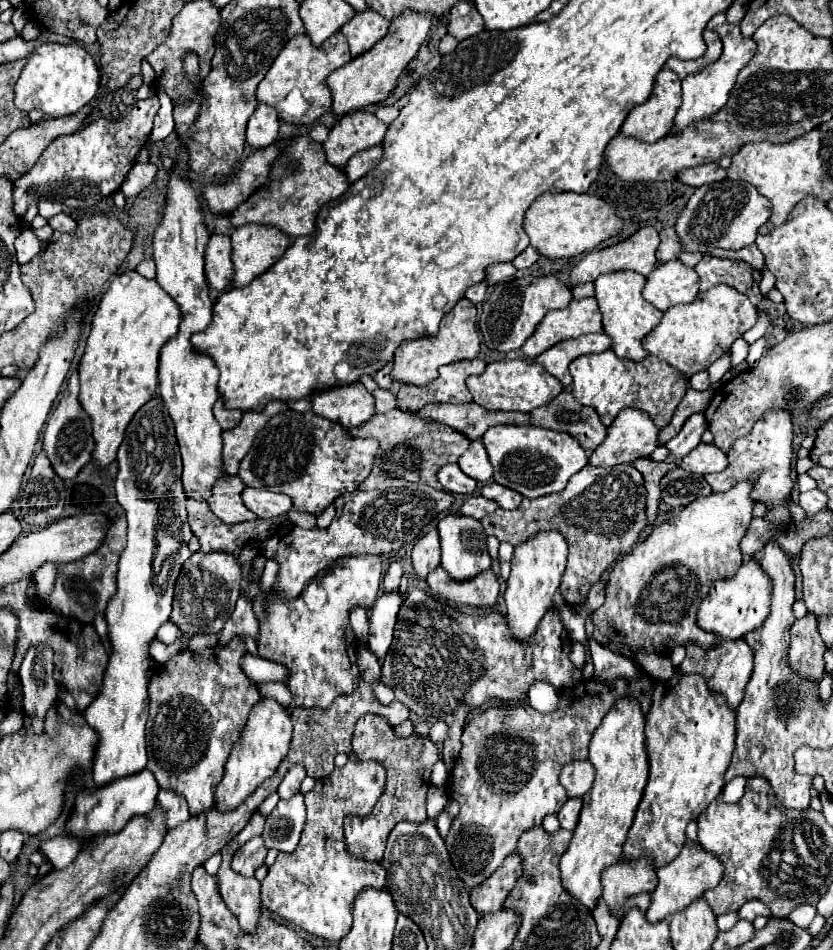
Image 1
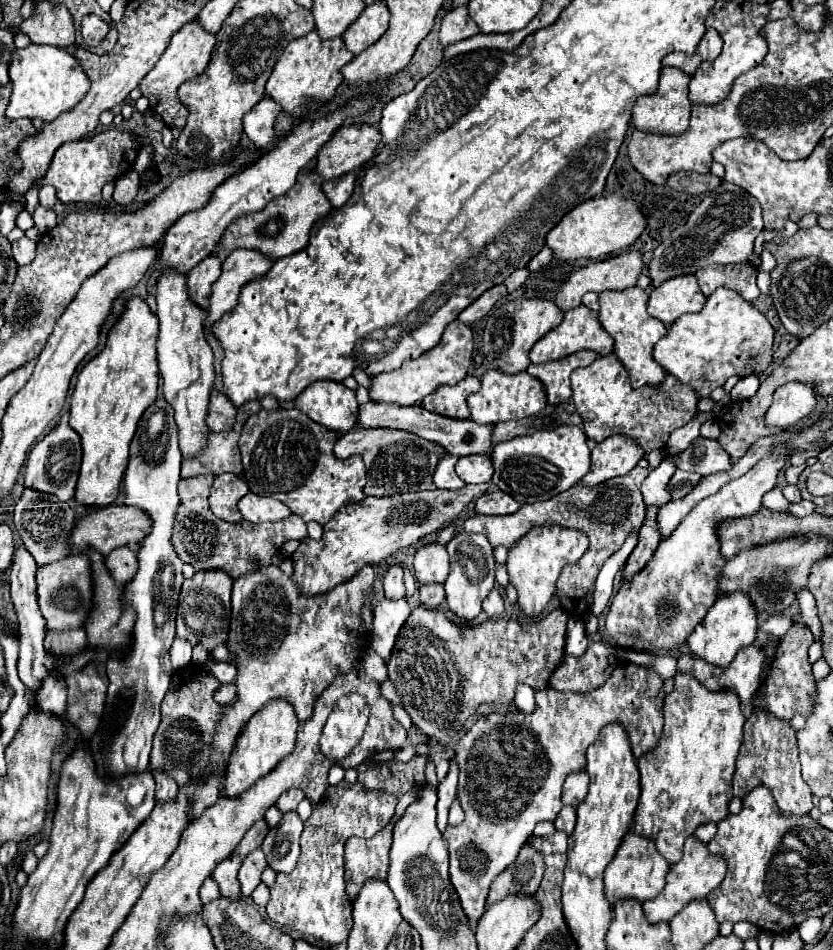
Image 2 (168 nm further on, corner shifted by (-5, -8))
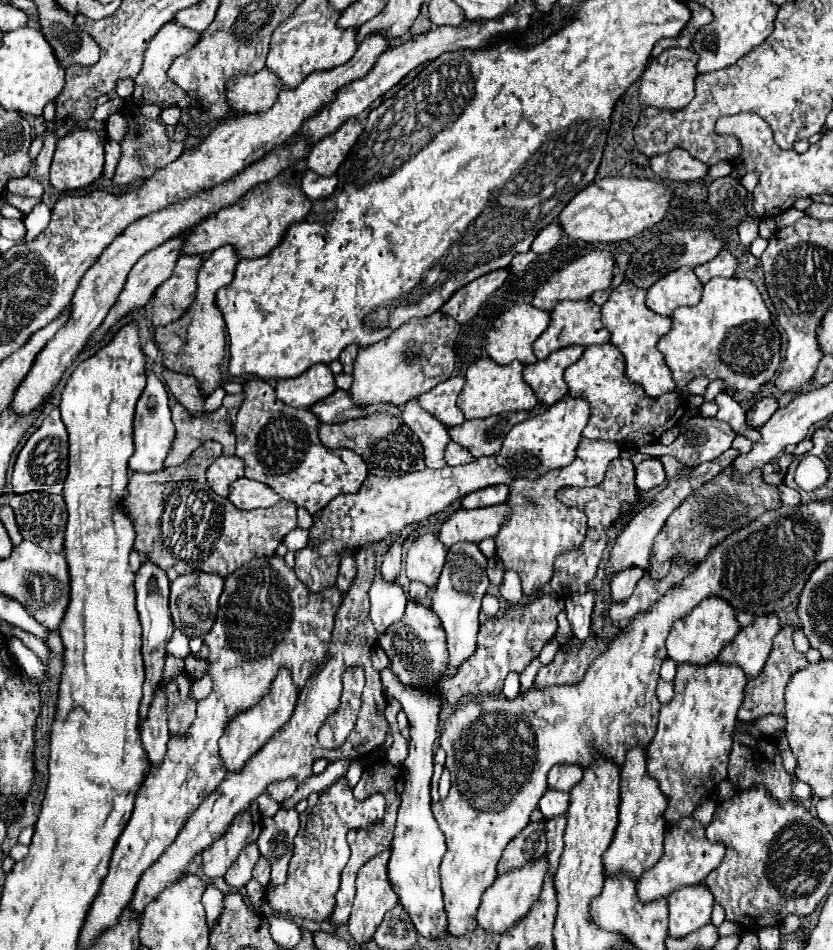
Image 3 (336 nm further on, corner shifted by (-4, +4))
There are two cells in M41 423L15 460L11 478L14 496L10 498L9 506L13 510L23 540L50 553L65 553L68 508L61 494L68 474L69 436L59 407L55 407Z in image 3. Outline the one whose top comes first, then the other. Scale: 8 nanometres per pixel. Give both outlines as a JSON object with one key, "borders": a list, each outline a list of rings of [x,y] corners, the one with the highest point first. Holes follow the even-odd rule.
{"borders":[[[[55,407],[41,423],[38,430],[28,438],[15,460],[11,478],[13,494],[27,495],[31,492],[62,494],[68,474],[69,436],[66,425],[62,422],[59,407]]],[[[48,492],[14,494],[9,502],[23,540],[30,541],[50,553],[65,553],[64,536],[68,523],[68,508],[61,494],[49,494]]]]}

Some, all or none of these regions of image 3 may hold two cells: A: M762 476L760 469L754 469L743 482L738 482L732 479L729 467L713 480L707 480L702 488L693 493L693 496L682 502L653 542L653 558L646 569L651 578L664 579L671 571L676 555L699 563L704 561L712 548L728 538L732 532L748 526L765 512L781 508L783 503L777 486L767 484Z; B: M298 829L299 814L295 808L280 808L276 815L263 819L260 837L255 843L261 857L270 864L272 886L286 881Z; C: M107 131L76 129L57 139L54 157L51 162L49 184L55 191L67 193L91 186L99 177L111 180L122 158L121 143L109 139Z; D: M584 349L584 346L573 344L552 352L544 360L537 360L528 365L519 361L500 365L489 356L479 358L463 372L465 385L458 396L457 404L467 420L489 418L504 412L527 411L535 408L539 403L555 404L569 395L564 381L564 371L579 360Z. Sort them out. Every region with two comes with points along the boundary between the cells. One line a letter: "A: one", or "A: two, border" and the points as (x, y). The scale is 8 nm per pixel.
A: one
B: one
C: two, border (109, 139), (104, 145), (104, 163), (101, 176)
D: two, border (525, 365), (522, 369), (522, 377), (539, 402)

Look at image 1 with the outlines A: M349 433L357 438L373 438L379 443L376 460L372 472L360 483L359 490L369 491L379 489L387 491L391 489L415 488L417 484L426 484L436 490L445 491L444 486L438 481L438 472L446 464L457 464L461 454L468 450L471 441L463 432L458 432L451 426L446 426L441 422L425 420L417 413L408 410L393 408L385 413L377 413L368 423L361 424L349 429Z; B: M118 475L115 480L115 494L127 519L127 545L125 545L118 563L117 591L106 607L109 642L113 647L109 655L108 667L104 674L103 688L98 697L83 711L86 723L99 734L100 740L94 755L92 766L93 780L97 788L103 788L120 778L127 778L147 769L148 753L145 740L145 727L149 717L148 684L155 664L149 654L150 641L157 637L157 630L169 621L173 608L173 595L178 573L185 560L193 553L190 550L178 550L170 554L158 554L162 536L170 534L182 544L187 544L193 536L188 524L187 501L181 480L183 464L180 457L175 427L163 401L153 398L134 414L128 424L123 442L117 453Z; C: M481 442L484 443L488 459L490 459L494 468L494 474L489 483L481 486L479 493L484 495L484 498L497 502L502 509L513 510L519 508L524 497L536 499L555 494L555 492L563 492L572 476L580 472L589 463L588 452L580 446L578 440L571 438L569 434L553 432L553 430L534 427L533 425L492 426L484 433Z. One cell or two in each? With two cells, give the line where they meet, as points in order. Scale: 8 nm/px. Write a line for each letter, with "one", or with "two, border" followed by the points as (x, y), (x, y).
A: one
B: one
C: two, border (492, 480), (515, 489), (524, 496)

